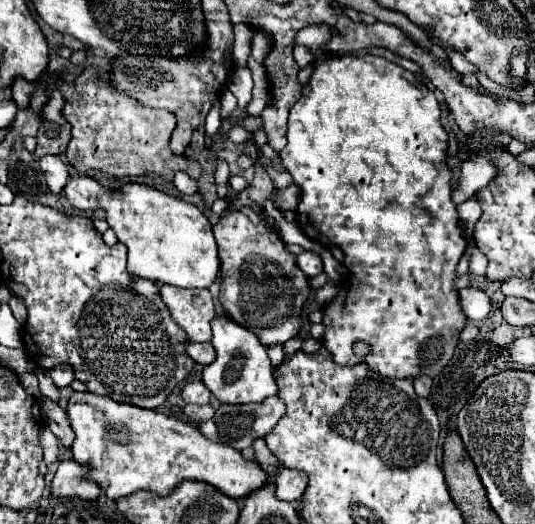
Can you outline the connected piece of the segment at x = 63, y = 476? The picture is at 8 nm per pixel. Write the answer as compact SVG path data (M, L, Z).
M65 459L59 463L59 469L55 473L51 493L55 497L81 497L81 499L97 499L101 495L101 487L87 479L87 467L79 467L73 459Z

